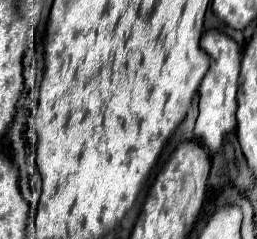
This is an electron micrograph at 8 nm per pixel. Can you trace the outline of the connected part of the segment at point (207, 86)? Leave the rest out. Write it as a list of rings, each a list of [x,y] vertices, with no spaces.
[[[206,30],[200,40],[202,50],[210,56],[210,68],[200,84],[200,114],[196,120],[194,136],[202,142],[204,148],[210,152],[218,152],[222,148],[222,140],[228,132],[236,128],[234,114],[236,114],[236,90],[238,90],[238,70],[240,70],[240,46],[218,30]]]

